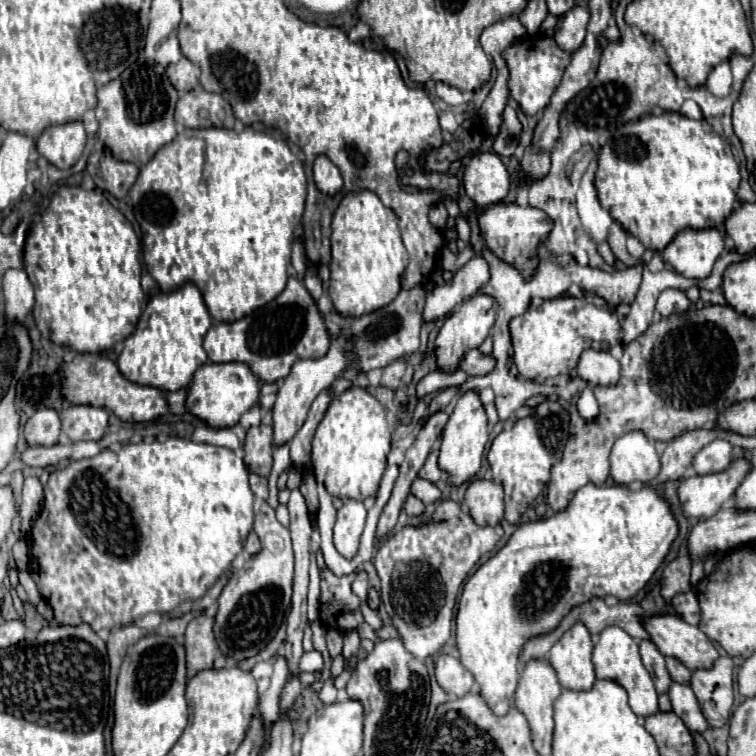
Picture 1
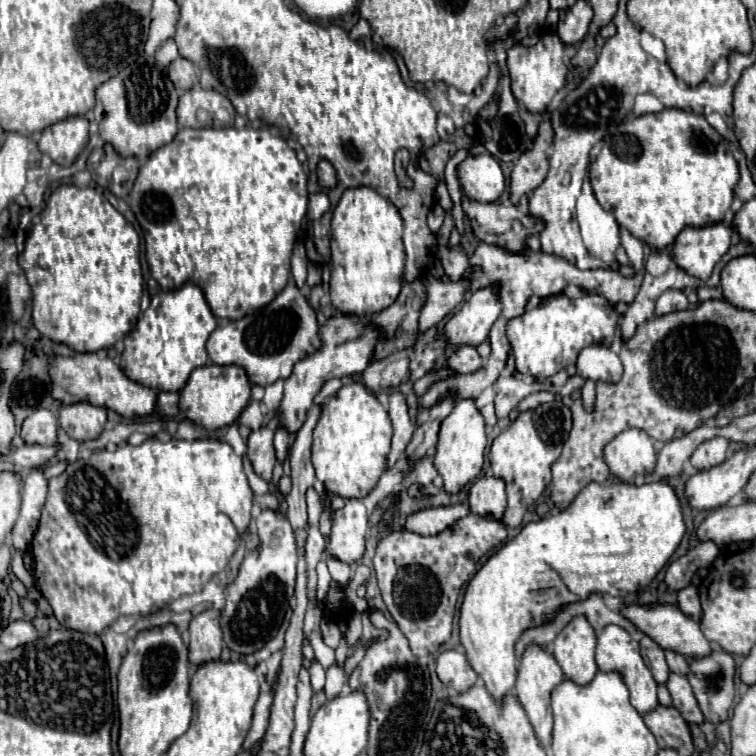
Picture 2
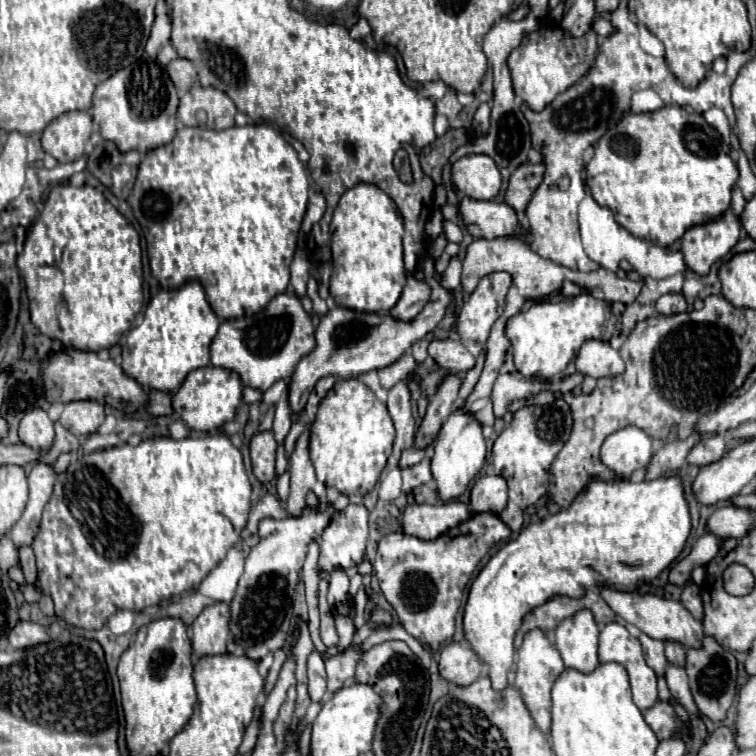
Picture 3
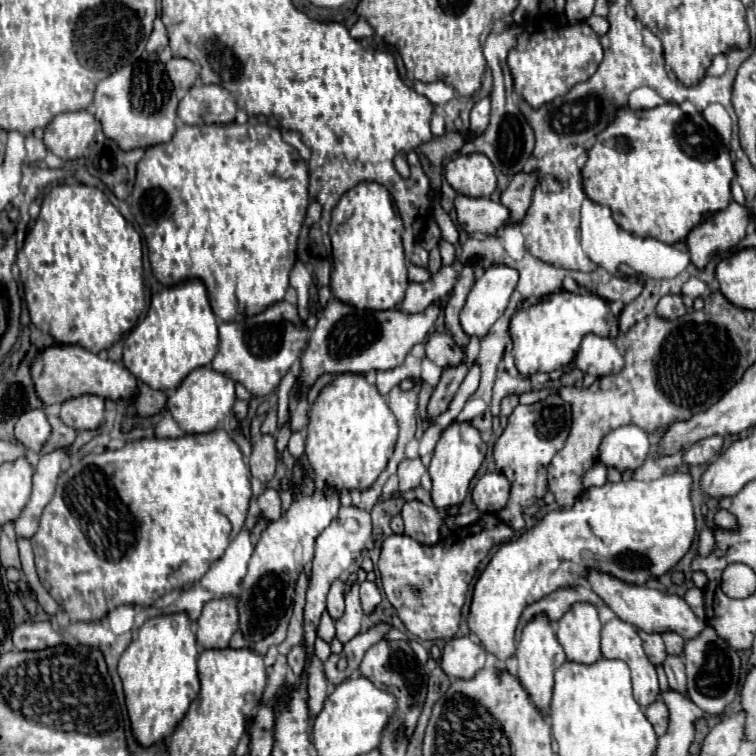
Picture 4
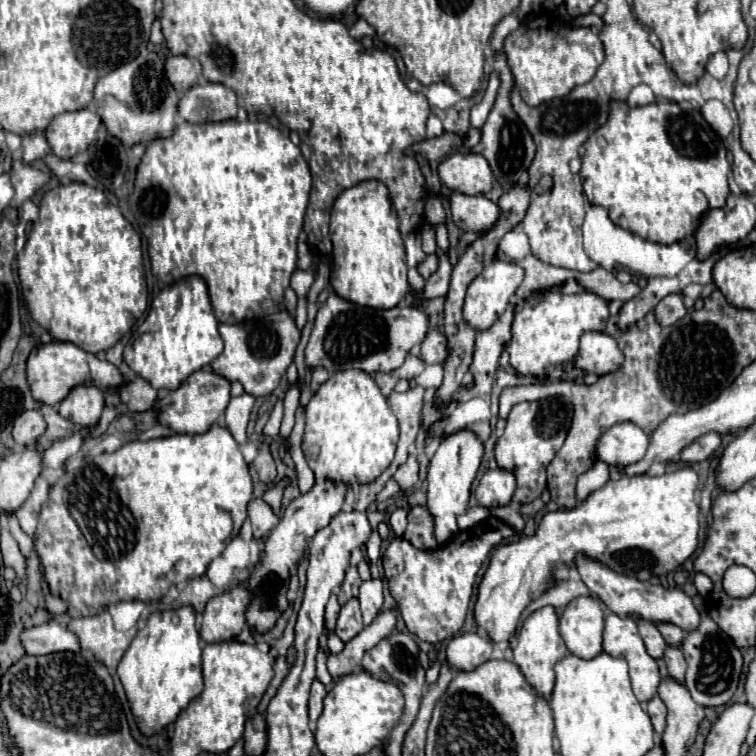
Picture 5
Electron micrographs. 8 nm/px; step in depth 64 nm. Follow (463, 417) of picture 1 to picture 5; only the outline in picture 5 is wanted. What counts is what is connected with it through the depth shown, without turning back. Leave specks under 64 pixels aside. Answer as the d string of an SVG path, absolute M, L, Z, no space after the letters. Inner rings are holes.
M458 430L454 434L444 436L434 458L428 466L428 510L434 516L434 532L438 544L444 544L452 534L458 532L456 518L466 512L466 504L470 498L470 486L476 478L480 460L484 454L484 446L480 438L470 430Z

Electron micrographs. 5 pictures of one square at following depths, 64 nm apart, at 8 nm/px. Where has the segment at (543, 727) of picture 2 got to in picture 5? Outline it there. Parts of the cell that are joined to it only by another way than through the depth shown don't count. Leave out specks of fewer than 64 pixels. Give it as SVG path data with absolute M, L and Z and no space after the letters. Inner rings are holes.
M552 606L540 608L526 618L520 634L516 636L512 652L514 652L514 662L520 668L520 672L524 672L528 684L532 684L532 688L536 688L536 692L540 692L544 700L548 700L554 688L554 666L568 654L566 644L558 632L558 614Z

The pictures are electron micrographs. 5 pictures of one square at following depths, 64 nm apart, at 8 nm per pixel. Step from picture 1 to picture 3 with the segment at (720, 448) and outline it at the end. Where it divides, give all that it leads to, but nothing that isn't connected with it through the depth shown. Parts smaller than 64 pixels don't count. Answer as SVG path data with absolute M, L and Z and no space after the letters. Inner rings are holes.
M712 434L712 436L704 436L688 454L688 462L692 466L708 466L716 460L720 460L720 456L724 456L726 452L726 442L722 436L718 434Z

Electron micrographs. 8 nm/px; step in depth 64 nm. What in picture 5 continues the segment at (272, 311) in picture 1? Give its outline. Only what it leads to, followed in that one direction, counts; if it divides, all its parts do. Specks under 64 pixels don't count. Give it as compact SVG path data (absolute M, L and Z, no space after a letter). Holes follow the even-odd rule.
M286 310L268 314L252 324L220 324L220 336L224 340L224 350L212 362L212 370L232 382L238 380L246 394L252 396L266 396L278 386L282 374L292 364L296 346L300 342L300 330Z

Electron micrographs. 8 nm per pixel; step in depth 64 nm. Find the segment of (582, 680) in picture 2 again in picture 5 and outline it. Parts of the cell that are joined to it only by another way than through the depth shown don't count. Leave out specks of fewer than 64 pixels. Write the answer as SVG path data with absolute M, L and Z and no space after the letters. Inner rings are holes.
M576 598L560 616L560 636L568 652L584 660L592 660L602 652L602 628L604 614L598 598Z

